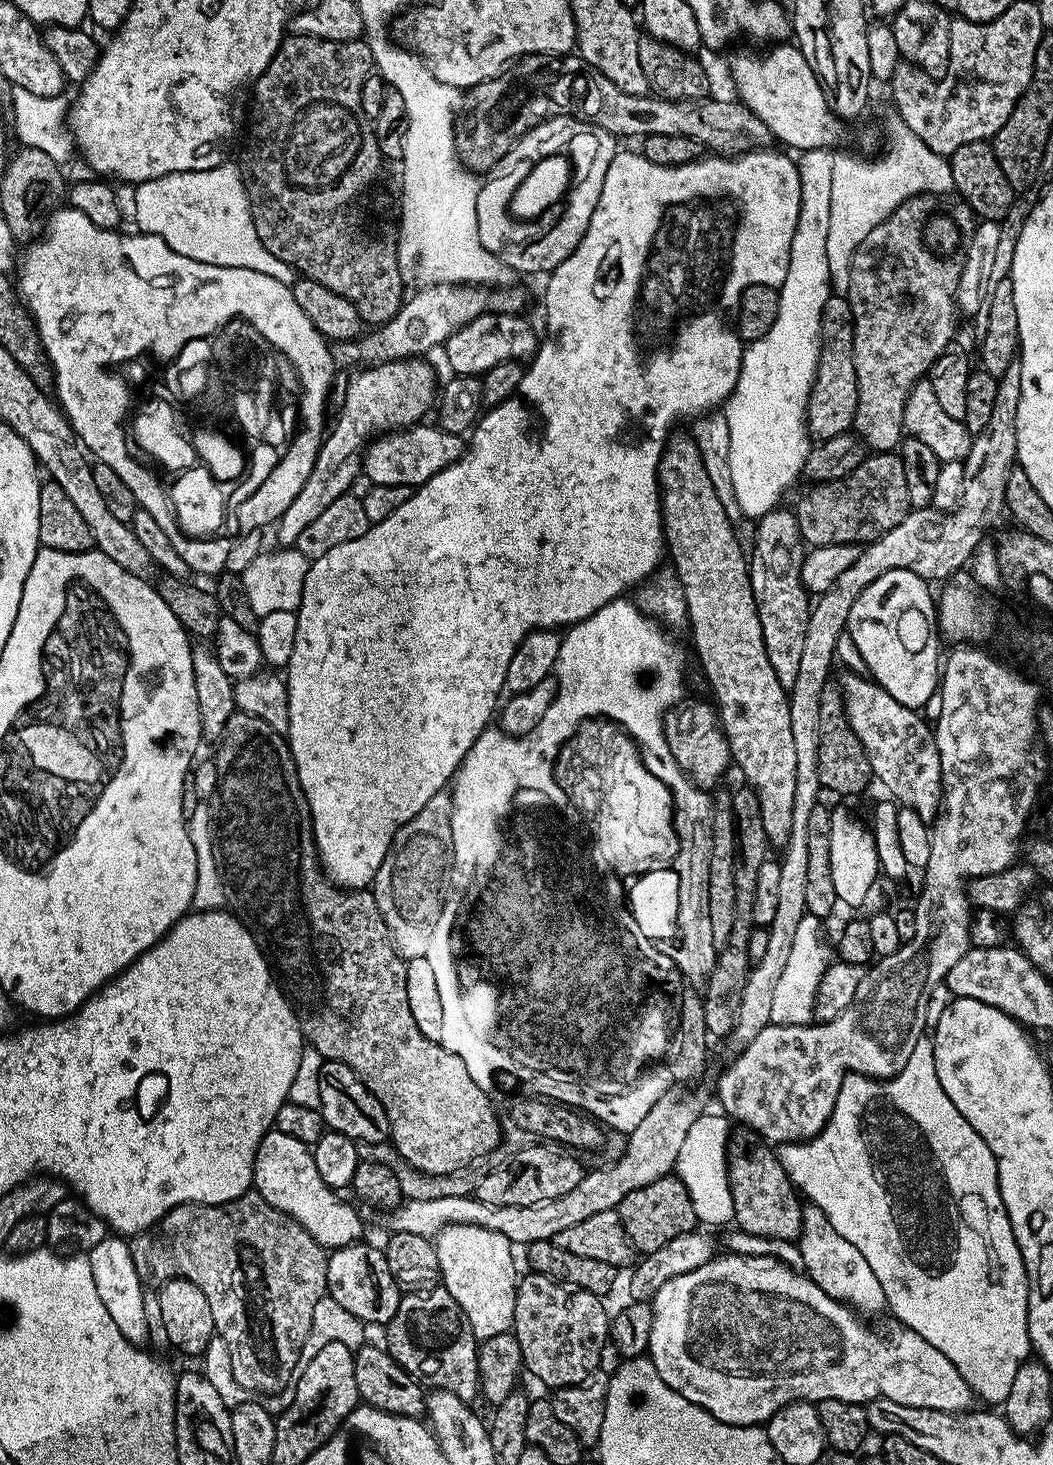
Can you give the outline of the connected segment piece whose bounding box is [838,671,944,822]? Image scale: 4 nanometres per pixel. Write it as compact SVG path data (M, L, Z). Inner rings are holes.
M845 671L843 675L844 677L839 677L838 683L841 692L844 693L844 709L854 734L858 734L858 742L862 742L862 746L868 751L873 777L884 783L885 790L889 792L885 793L889 797L895 798L901 805L913 808L925 822L935 821L942 811L944 782L938 758L938 746L929 721L917 709L902 706L898 698L894 698L881 684L867 675L850 671Z

